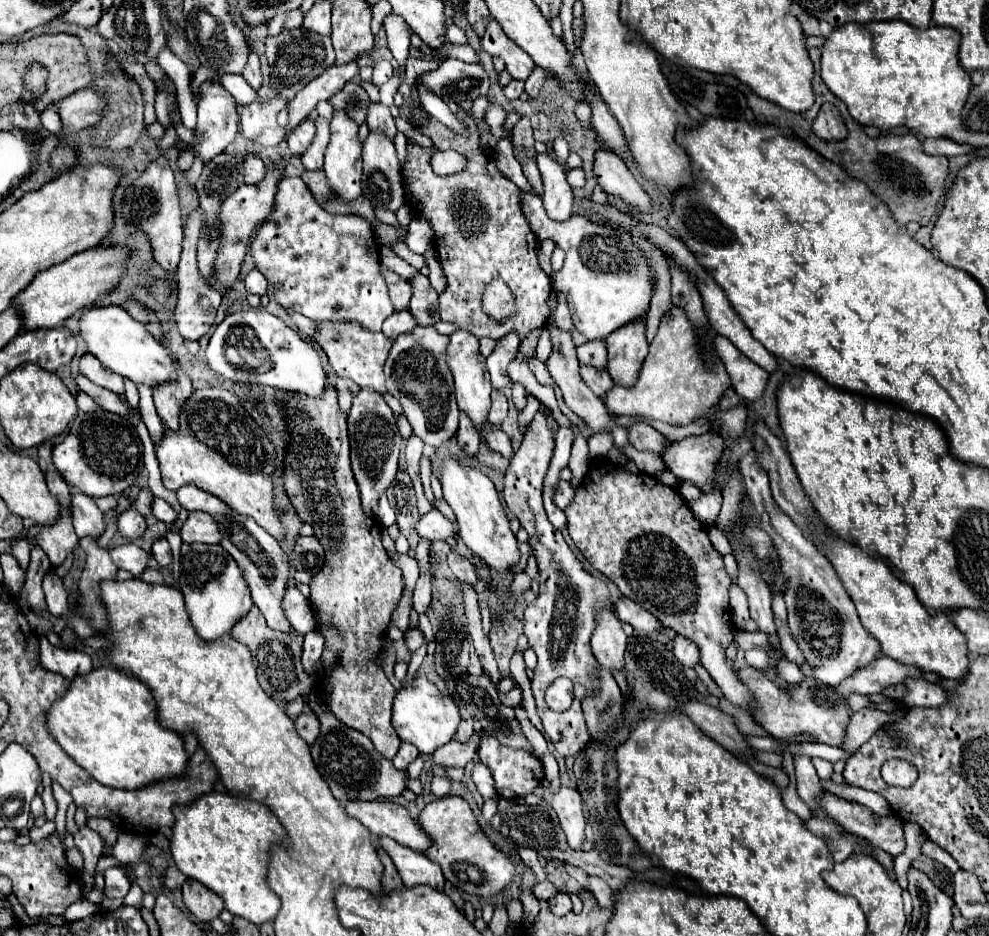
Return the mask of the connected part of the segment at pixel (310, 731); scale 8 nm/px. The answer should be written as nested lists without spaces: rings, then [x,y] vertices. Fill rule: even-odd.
[[[300,714],[296,720],[296,732],[308,742],[308,744],[314,744],[314,740],[318,738],[318,732],[320,732],[320,722],[316,718],[316,714]]]

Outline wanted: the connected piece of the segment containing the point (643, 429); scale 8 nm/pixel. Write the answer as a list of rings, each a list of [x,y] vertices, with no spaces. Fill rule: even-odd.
[[[648,424],[628,426],[628,442],[632,442],[636,450],[648,450],[654,454],[660,454],[668,444],[666,436],[662,436],[658,430],[654,430]]]

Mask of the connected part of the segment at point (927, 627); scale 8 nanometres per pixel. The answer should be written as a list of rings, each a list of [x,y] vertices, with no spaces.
[[[838,538],[838,542],[826,544],[822,552],[830,560],[850,598],[854,600],[862,626],[876,636],[886,656],[896,662],[916,666],[922,672],[934,672],[948,680],[960,680],[968,672],[970,660],[966,638],[946,612],[930,616],[916,598],[912,586],[894,578],[882,560],[872,558],[868,552],[860,550],[848,540]]]

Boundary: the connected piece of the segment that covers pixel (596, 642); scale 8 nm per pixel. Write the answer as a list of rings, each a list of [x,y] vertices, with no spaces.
[[[598,612],[598,626],[592,634],[592,654],[606,670],[624,672],[626,634],[614,612]]]

